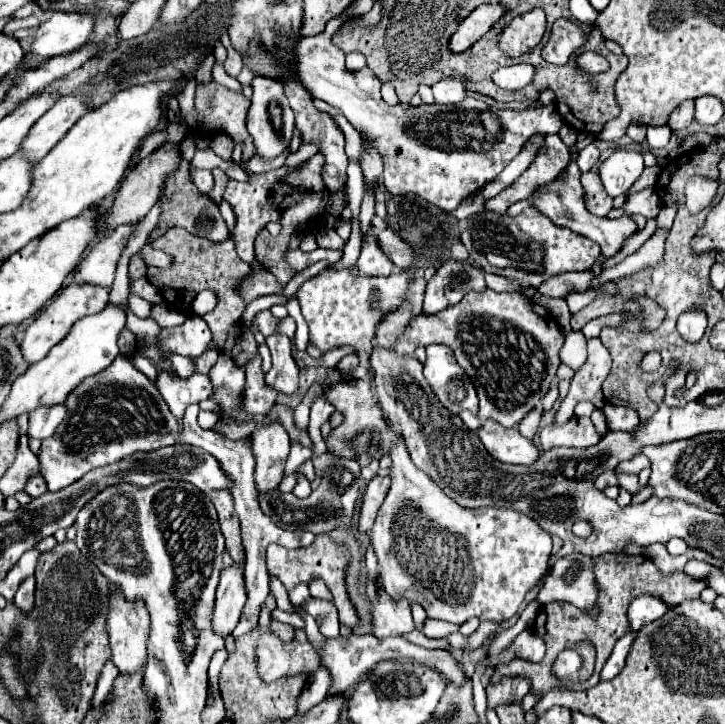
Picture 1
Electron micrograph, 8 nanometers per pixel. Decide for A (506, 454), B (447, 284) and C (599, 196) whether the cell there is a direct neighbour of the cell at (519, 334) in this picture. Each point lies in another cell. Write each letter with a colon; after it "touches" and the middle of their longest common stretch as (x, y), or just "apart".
A: touches (499, 424)
B: touches (454, 303)
C: apart

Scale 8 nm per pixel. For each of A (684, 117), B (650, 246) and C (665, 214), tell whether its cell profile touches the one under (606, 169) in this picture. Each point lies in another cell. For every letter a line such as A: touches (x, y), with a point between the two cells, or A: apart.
A: apart
B: apart
C: apart

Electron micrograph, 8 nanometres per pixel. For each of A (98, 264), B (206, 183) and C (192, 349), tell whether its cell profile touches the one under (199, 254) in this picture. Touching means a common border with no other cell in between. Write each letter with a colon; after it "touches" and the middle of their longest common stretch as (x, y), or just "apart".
A: apart
B: apart
C: touches (209, 331)

